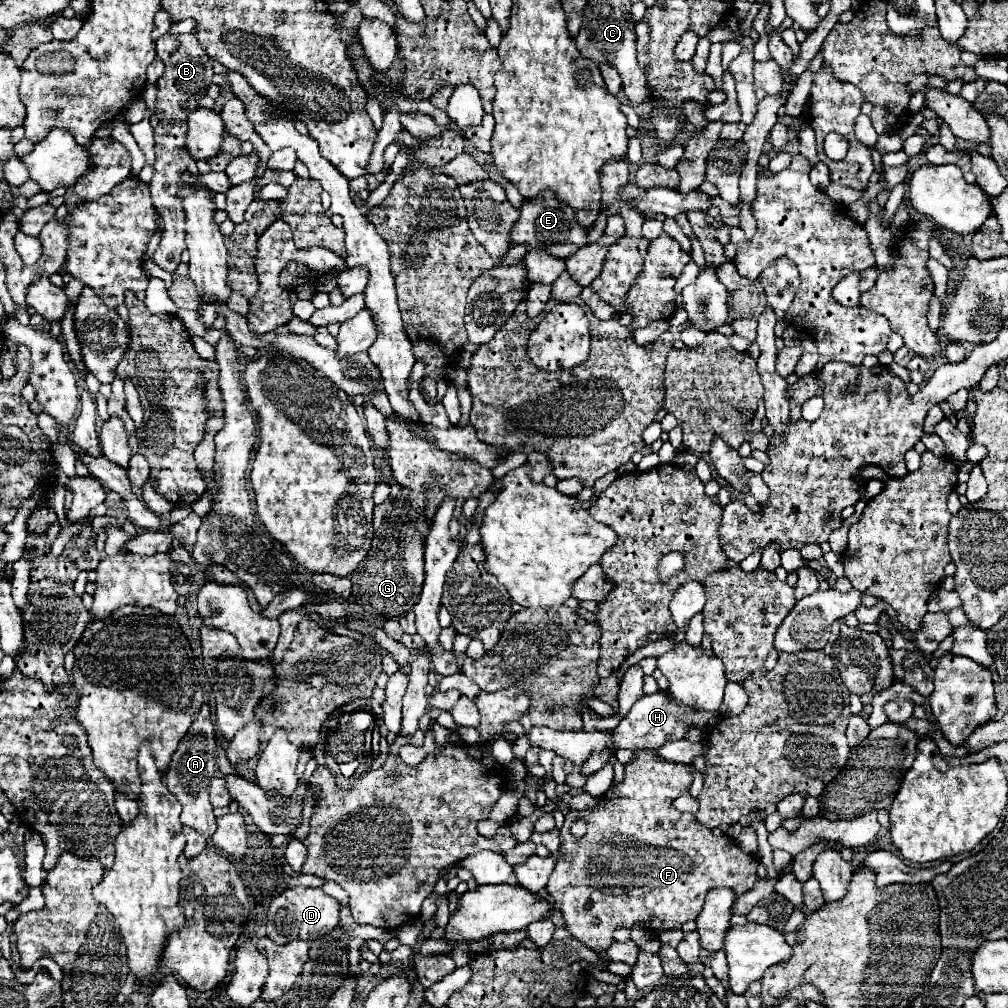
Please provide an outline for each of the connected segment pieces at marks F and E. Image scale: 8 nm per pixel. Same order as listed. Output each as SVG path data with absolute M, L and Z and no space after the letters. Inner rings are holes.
M638 750L638 752L636 752L636 758L634 758L630 764L626 764L624 768L626 768L626 778L624 778L620 784L612 784L612 786L608 788L608 792L598 798L594 810L586 810L586 812L574 812L574 810L570 810L570 812L566 814L566 822L564 822L564 826L560 828L560 834L562 834L562 836L560 836L560 838L562 838L562 848L560 848L560 852L562 852L564 856L556 862L556 868L554 868L552 876L550 876L550 882L548 882L548 886L546 886L548 894L552 896L552 900L556 900L556 902L554 902L556 908L562 912L562 918L564 918L564 922L566 922L566 930L568 930L572 936L576 936L584 946L588 946L588 948L592 948L592 950L596 950L596 952L604 952L604 950L614 942L614 930L618 930L618 928L628 928L628 930L632 930L634 926L644 926L652 936L662 936L662 934L668 932L668 930L678 930L678 928L682 928L684 922L696 920L696 916L698 916L700 910L702 910L704 896L706 896L706 892L708 892L710 888L730 888L730 890L734 890L736 896L742 896L744 892L748 892L750 888L754 888L754 884L758 882L756 870L758 870L758 864L760 864L760 862L758 862L752 854L742 852L742 848L740 848L732 838L728 838L726 834L714 836L712 830L706 828L706 826L702 826L702 824L698 824L692 814L682 814L682 812L674 810L672 804L668 802L668 794L682 794L682 792L692 784L692 774L688 772L688 768L686 768L684 764L664 762L664 760L658 760L658 758L654 760L654 756L652 756L650 750ZM576 820L584 820L584 822L586 822L586 828L588 828L588 830L586 830L586 834L584 834L582 838L576 838L576 836L572 836L572 832L570 832L570 828L572 828L572 824L574 824Z
M552 190L540 192L532 200L524 200L522 208L520 208L520 218L514 222L514 226L510 230L510 246L522 244L528 250L540 248L558 258L568 258L574 252L578 252L582 246L586 246L586 238L588 238L588 230L576 222L574 210L570 206L566 206L564 202L556 200Z

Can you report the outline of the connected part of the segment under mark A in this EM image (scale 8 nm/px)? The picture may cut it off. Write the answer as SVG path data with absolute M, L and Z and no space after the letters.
M204 704L202 710L198 712L198 718L194 720L194 724L186 732L186 736L180 740L178 750L172 754L170 766L164 772L166 788L170 788L170 792L174 792L174 796L178 796L178 800L182 804L180 822L198 830L204 836L212 836L216 830L216 818L212 814L212 804L208 800L208 786L210 786L210 780L216 776L216 770L218 770L216 734L214 734L214 724L210 718L210 708L208 708L208 704Z

